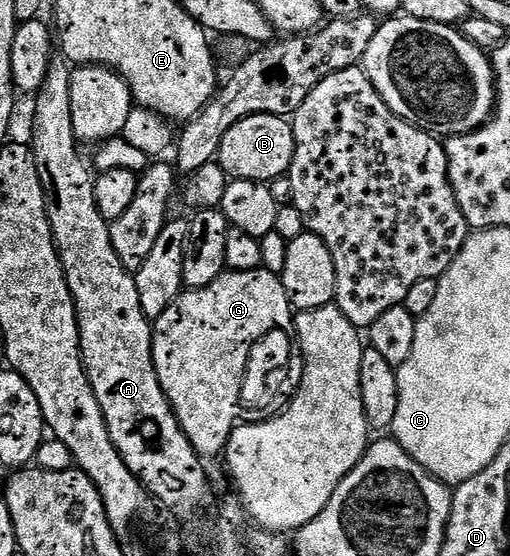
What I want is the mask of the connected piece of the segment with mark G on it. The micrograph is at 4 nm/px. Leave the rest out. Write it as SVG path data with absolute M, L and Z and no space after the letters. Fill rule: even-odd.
M262 269L257 271L228 271L224 270L222 275L217 276L209 285L204 287L197 287L194 289L184 290L183 294L178 295L175 300L169 305L169 309L165 309L165 313L161 313L161 317L154 320L153 330L151 333L151 352L153 353L153 361L157 369L157 377L161 381L161 389L165 393L165 397L169 401L169 405L175 411L177 421L181 425L181 429L189 441L193 445L193 449L201 457L208 457L207 455L222 456L227 450L227 442L229 437L236 429L240 422L239 409L241 410L240 399L242 397L243 380L249 375L250 351L253 345L257 342L266 340L270 331L275 331L278 327L290 328L293 323L293 308L289 297L285 293L285 285L282 278L275 275L271 271L264 271Z

